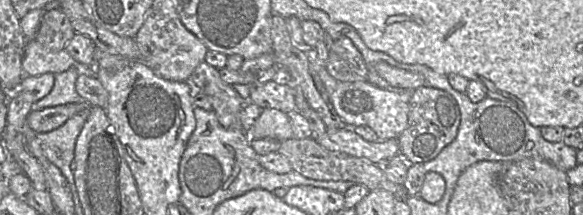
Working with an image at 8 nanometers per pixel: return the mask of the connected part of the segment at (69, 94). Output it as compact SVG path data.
M95 64L91 66L75 65L67 71L55 74L54 86L51 92L33 103L31 111L42 110L49 107L65 105L69 103L86 103L77 93L75 83L80 74L94 76Z

